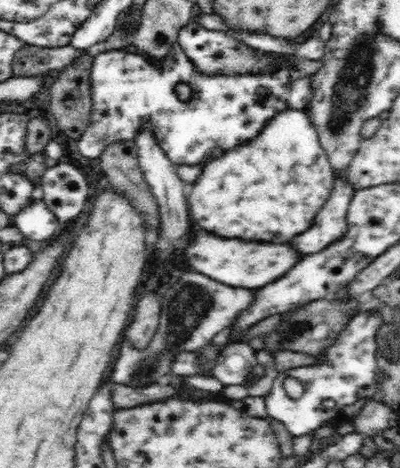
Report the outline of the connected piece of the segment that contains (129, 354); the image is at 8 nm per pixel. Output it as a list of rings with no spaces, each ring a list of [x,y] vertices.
[[[196,271],[186,272],[162,296],[159,325],[148,346],[136,350],[124,339],[119,347],[118,359],[110,376],[111,382],[114,382],[110,384],[112,401],[118,409],[176,397],[179,390],[174,385],[157,383],[161,376],[171,371],[170,363],[175,354],[180,351],[194,352],[210,344],[218,332],[231,325],[238,314],[252,304],[254,290],[252,287],[228,286]]]

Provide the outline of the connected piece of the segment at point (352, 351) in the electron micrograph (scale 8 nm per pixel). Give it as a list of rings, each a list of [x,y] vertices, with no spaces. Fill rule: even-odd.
[[[378,312],[356,313],[340,332],[336,342],[322,350],[326,358],[312,366],[280,371],[270,392],[264,396],[267,416],[282,422],[292,436],[304,436],[322,426],[336,424],[334,420],[345,419],[342,413],[345,406],[350,406],[363,398],[372,399],[380,388],[376,380],[376,372],[379,370],[376,360],[376,332],[382,326],[382,322]],[[288,376],[297,378],[304,387],[304,393],[297,400],[287,396],[282,387]],[[324,400],[334,400],[336,405],[331,410],[324,410]]]

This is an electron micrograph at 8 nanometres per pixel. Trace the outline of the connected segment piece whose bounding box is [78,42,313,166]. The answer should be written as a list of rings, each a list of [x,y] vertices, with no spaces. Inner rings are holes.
[[[178,42],[171,44],[160,64],[154,64],[140,54],[110,49],[98,53],[90,68],[90,99],[93,112],[90,125],[78,140],[78,151],[84,158],[100,158],[110,144],[134,140],[139,136],[138,130],[142,130],[154,134],[160,149],[174,165],[195,166],[208,158],[214,158],[214,154],[218,152],[226,152],[234,146],[242,146],[254,140],[264,130],[268,120],[272,120],[276,114],[288,110],[307,112],[312,94],[313,83],[309,75],[292,80],[289,70],[282,65],[274,66],[274,70],[262,70],[262,73],[204,74],[193,64]],[[178,84],[190,86],[192,96],[189,100],[178,98]]]

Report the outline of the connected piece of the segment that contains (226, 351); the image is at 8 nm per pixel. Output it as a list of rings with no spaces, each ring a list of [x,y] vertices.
[[[240,341],[222,348],[216,366],[207,375],[218,378],[224,386],[244,385],[246,378],[252,376],[252,368],[257,364],[259,362],[255,350],[248,343]]]

